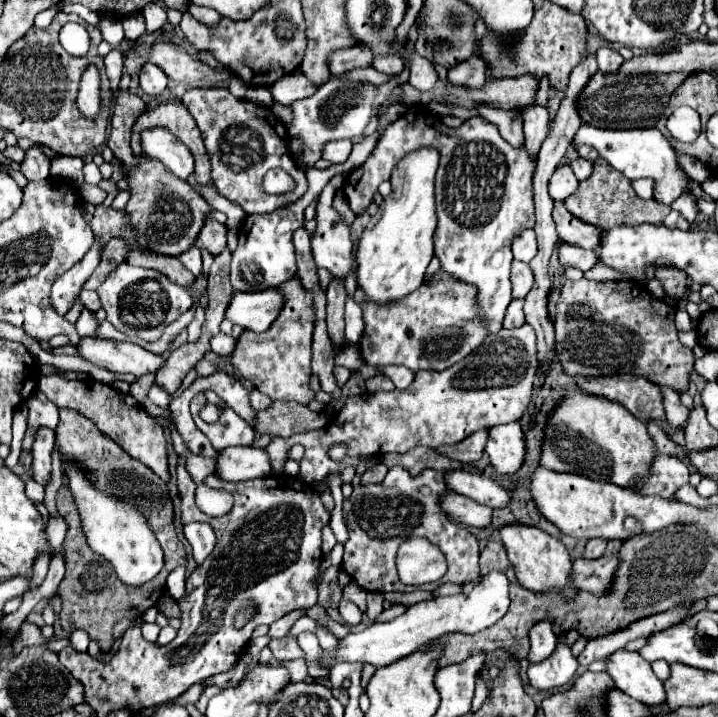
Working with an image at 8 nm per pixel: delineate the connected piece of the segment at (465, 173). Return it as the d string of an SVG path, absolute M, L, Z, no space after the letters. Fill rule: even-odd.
M408 107L404 115L400 115L392 125L386 127L382 139L378 139L372 155L366 159L366 165L354 169L344 183L344 195L348 197L350 209L356 215L366 213L366 209L374 203L374 195L378 193L378 185L390 179L392 169L400 159L408 153L418 151L422 147L434 147L440 153L440 167L436 173L436 217L438 225L434 231L434 253L440 257L444 271L452 273L460 281L468 281L478 287L478 301L480 313L490 329L490 333L498 333L502 329L504 311L512 301L510 291L510 263L512 251L510 243L512 237L520 235L524 229L534 229L536 215L534 215L534 173L536 173L536 159L528 153L526 145L512 147L504 141L498 127L484 117L468 119L460 129L450 129L442 123L440 117L426 111L426 107Z

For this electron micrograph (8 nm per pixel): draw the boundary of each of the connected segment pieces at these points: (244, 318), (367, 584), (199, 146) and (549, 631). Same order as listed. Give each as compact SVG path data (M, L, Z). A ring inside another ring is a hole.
M266 289L264 293L240 293L236 291L226 309L226 319L244 329L262 333L278 317L282 305L280 293L276 289Z
M392 467L382 483L360 485L354 489L352 497L344 501L344 519L348 527L348 541L344 545L342 569L358 581L366 591L416 591L416 589L436 589L444 583L468 583L480 577L478 553L480 547L476 537L462 525L452 523L446 513L438 507L438 495L448 487L444 485L444 473L434 469L424 469L418 475L410 475L402 467ZM410 537L426 537L430 543L440 547L446 555L448 571L438 583L428 585L404 585L396 573L394 557L398 545Z
M182 101L160 103L156 109L144 111L136 119L131 135L131 148L136 155L142 152L140 133L144 129L152 129L152 127L157 126L170 129L192 151L194 161L196 161L196 179L198 179L198 183L204 183L204 185L210 183L208 181L208 155L204 153L204 143L202 143L198 125L192 119L192 115L188 115Z
M550 619L538 621L530 629L530 653L528 653L528 661L536 663L536 661L542 661L544 657L550 657L554 645L556 645L554 623Z

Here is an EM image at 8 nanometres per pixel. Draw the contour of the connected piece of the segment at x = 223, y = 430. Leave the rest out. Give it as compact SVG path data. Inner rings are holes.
M196 395L192 405L190 405L190 413L192 419L196 423L196 427L212 441L212 447L218 449L226 449L232 445L250 445L254 441L254 427L248 425L242 417L238 417L232 409L224 407L224 415L220 417L218 423L204 423L200 419L200 409L204 407L204 395Z

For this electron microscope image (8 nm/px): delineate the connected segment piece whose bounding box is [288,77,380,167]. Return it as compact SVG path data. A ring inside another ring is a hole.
M330 77L312 97L294 101L294 121L288 125L292 137L304 139L304 163L312 167L320 159L322 145L334 139L352 139L362 137L374 111L374 101L380 93L380 87L370 81L350 81L346 77Z

